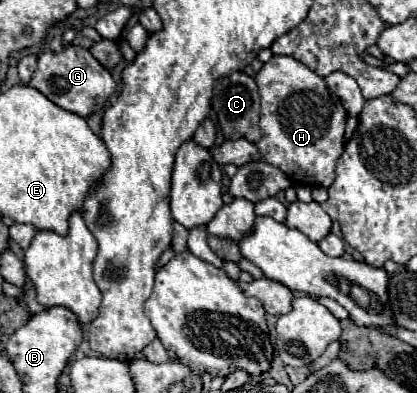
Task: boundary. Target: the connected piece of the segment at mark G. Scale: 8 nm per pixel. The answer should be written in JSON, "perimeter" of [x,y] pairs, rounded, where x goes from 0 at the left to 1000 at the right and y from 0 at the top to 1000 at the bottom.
{"perimeter":[[[163,115],[139,135],[106,130],[91,145],[91,176],[82,181],[67,216],[91,226],[101,242],[110,242],[139,272],[173,282],[192,298],[211,298],[225,282],[240,282],[245,267],[254,262],[254,252],[278,226],[269,191],[216,140],[211,125],[182,120],[182,115]]]}

